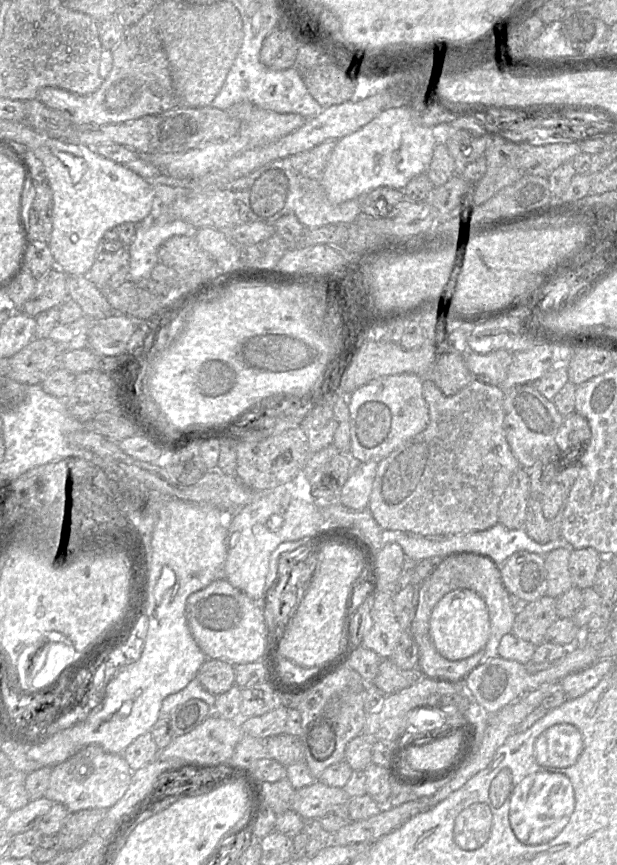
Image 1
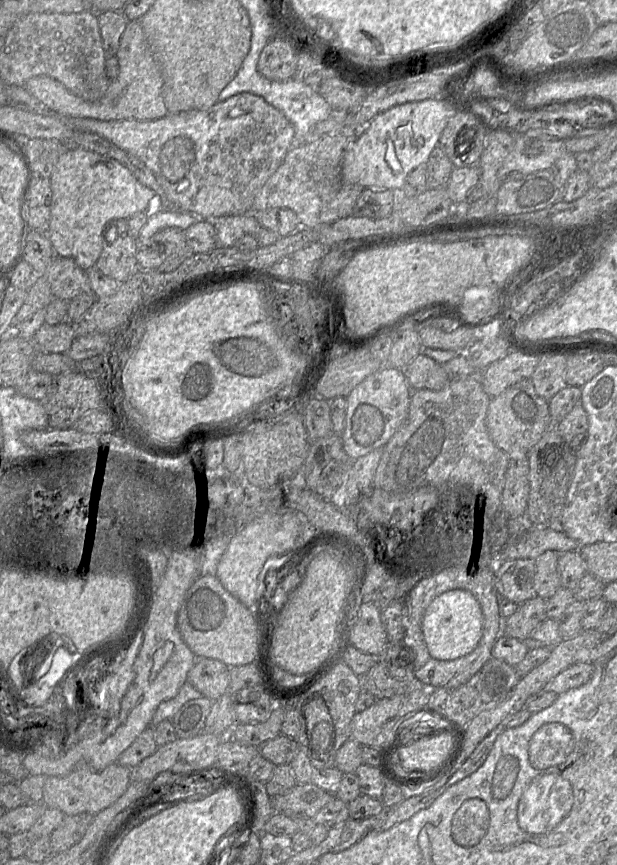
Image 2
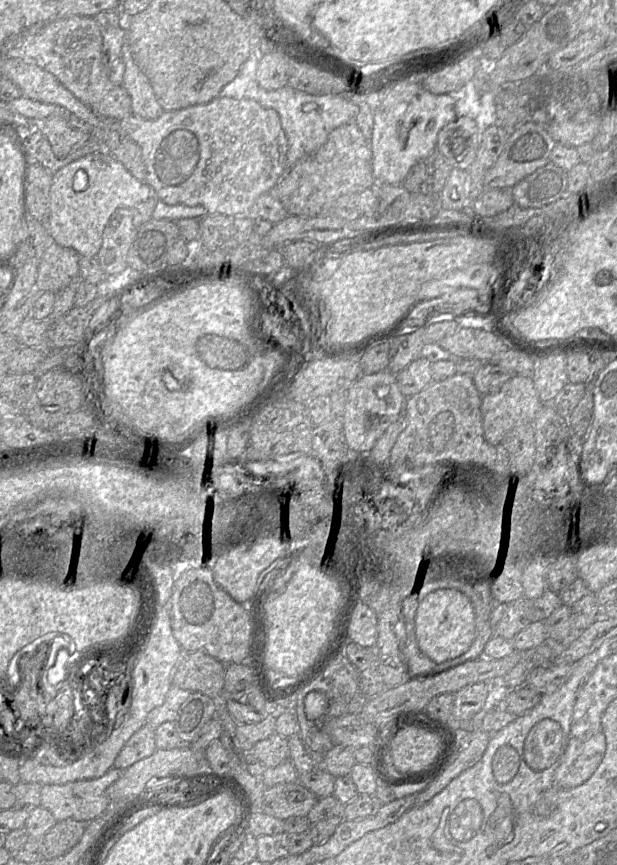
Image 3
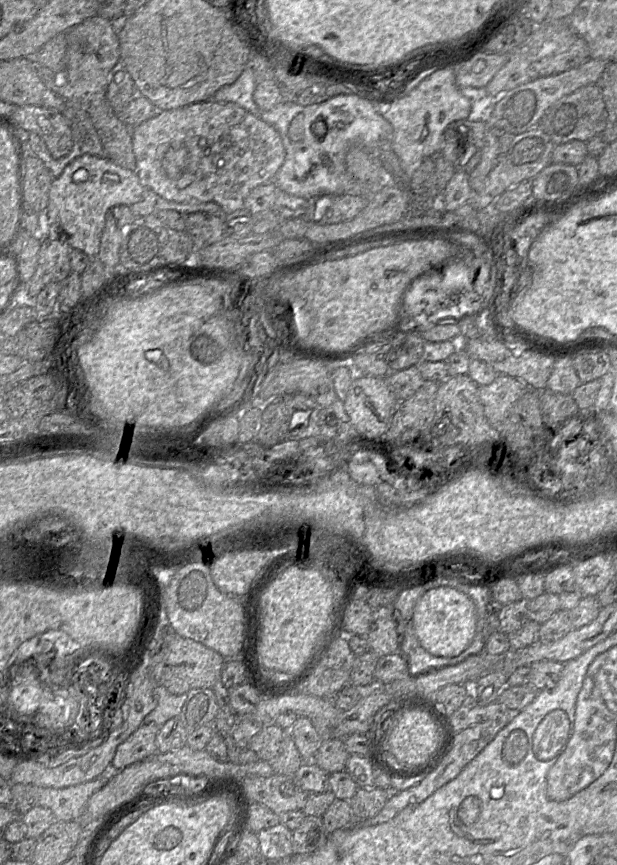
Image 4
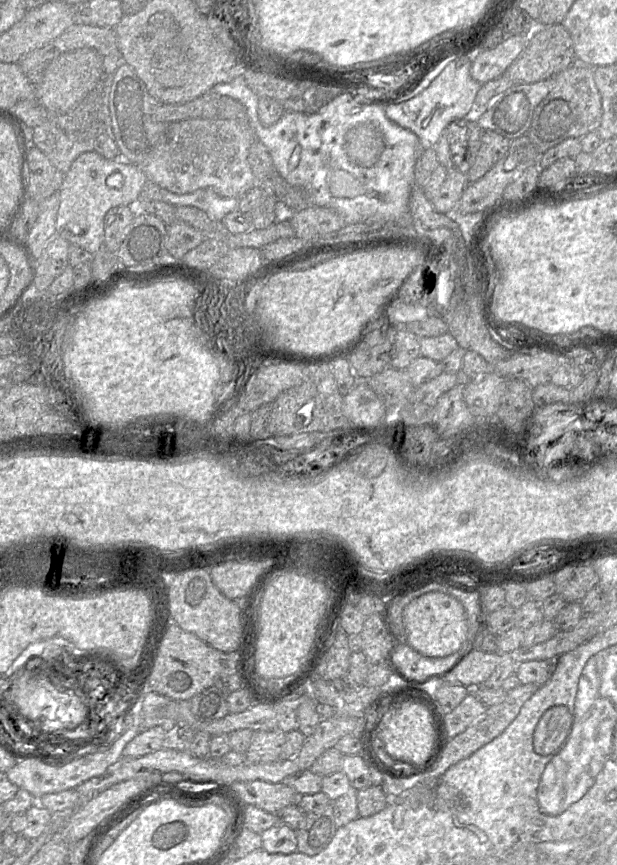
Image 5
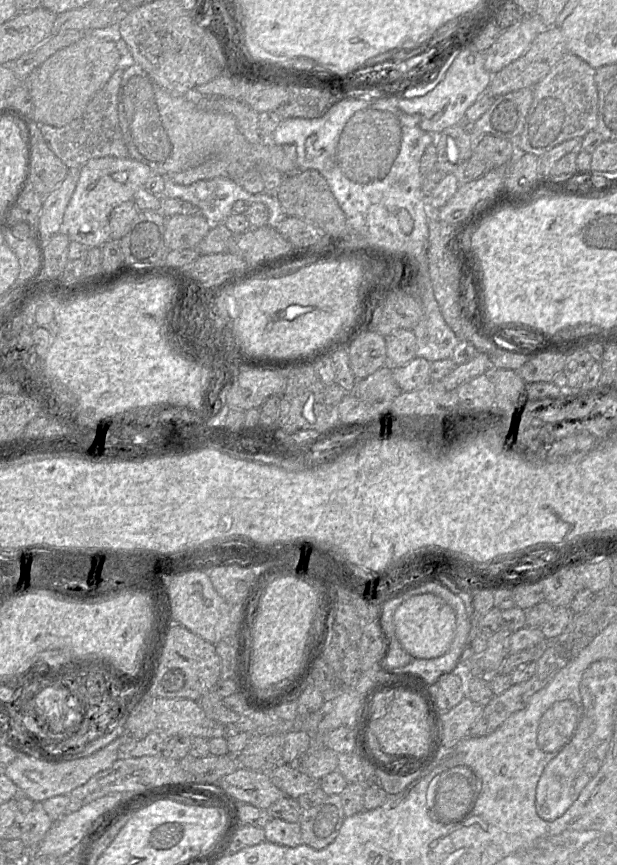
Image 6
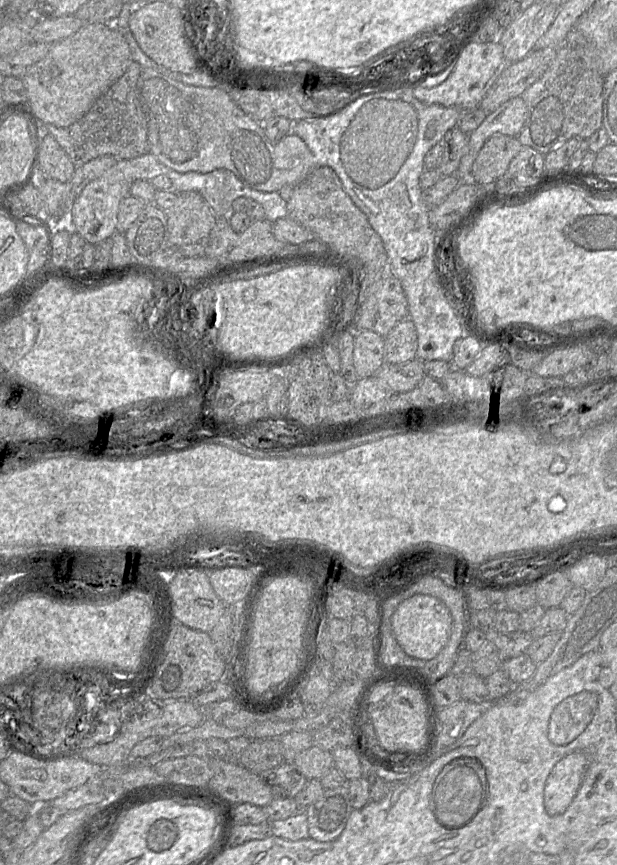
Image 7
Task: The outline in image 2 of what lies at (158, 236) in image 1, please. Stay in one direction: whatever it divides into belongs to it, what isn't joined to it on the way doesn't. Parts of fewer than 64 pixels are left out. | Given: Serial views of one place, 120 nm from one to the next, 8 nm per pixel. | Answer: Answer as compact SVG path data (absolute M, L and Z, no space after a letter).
M162 210L148 217L147 222L135 238L139 245L146 244L148 240L159 230L176 227L186 230L188 227L200 220L198 216L183 210Z

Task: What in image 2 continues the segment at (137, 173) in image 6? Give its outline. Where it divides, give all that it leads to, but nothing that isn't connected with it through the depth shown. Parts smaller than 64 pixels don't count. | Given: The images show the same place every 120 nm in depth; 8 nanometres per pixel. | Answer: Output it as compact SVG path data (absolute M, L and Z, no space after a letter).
M82 148L66 149L50 177L52 190L48 237L54 253L73 259L84 271L94 266L102 251L104 226L111 220L129 219L147 209L154 191L138 181L132 171L108 156Z

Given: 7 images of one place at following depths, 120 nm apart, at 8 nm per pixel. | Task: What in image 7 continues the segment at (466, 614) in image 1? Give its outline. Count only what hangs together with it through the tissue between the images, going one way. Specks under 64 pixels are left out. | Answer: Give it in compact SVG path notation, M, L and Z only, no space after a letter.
M416 594L398 605L391 617L391 626L396 641L409 657L428 661L435 658L447 644L452 630L452 617L441 600Z

